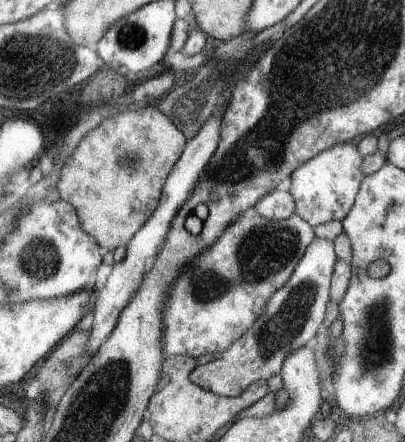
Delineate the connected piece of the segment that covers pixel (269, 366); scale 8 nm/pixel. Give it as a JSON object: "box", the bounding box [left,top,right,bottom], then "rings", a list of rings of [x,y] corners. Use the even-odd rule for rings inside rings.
{"box":[192,237,338,397],"rings":[[[317,237],[295,266],[287,284],[271,296],[263,316],[233,346],[217,353],[211,362],[198,364],[192,375],[193,381],[216,395],[236,397],[255,380],[267,381],[271,374],[280,374],[287,356],[306,346],[325,320],[331,274],[337,264],[338,254],[333,241]]]}

